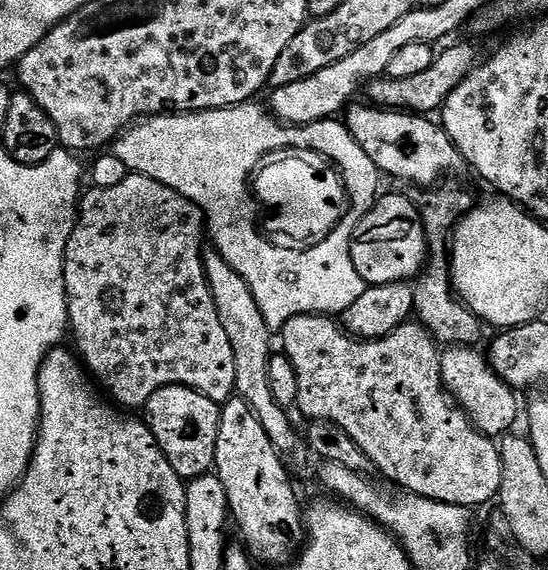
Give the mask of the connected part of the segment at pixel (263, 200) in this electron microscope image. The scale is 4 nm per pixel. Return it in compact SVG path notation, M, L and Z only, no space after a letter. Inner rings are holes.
M258 101L242 103L239 107L225 107L219 111L195 111L193 113L163 113L153 117L146 117L137 125L131 126L121 137L114 140L112 153L124 161L127 172L135 175L147 175L164 185L168 189L176 189L188 201L197 203L203 208L204 223L208 228L208 235L214 238L213 250L218 251L244 277L248 289L252 289L252 297L256 297L256 305L260 305L260 313L264 313L264 321L272 333L281 332L282 326L292 317L297 315L329 315L341 316L342 312L360 301L360 297L366 292L368 284L356 273L350 256L350 239L358 222L366 215L366 212L374 206L379 198L378 179L380 172L378 166L360 149L360 145L352 137L345 122L337 118L325 119L319 123L309 123L303 127L287 125L274 118L273 114Z

